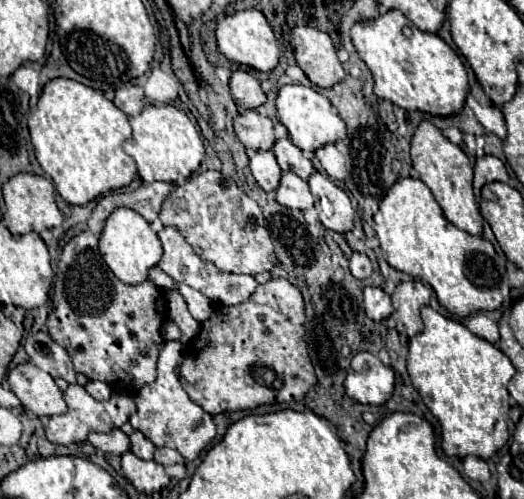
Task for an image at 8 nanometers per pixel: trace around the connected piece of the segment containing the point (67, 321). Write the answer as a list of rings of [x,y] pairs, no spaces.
[[[150,183],[148,187],[140,185],[132,193],[104,195],[92,211],[86,231],[64,245],[52,281],[54,297],[46,321],[50,337],[66,347],[78,373],[84,373],[90,381],[106,381],[118,391],[138,391],[156,379],[156,361],[164,349],[160,327],[166,301],[150,279],[138,285],[122,283],[100,257],[98,239],[108,215],[116,207],[130,207],[152,223],[168,191],[170,183]]]

